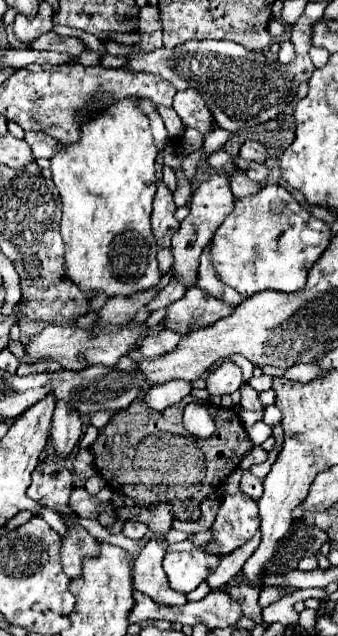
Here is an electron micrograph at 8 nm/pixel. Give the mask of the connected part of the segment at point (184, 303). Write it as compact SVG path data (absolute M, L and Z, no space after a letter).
M193 286L185 292L181 300L167 306L165 320L171 320L171 324L179 324L175 332L183 334L183 328L187 328L187 324L195 324L195 328L203 328L207 324L213 324L229 316L231 312L233 312L233 306Z

